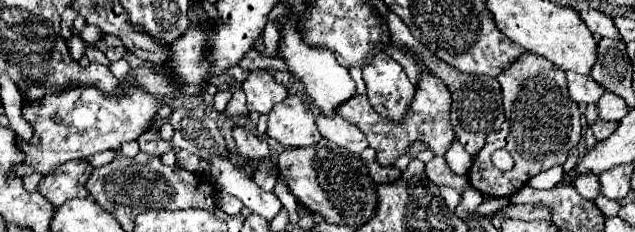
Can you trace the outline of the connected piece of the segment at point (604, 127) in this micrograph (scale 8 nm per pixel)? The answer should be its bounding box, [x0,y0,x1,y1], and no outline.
[591,119,617,141]

